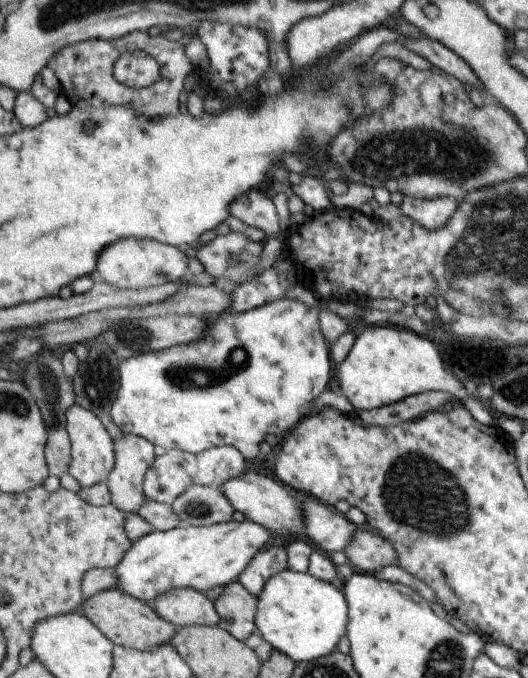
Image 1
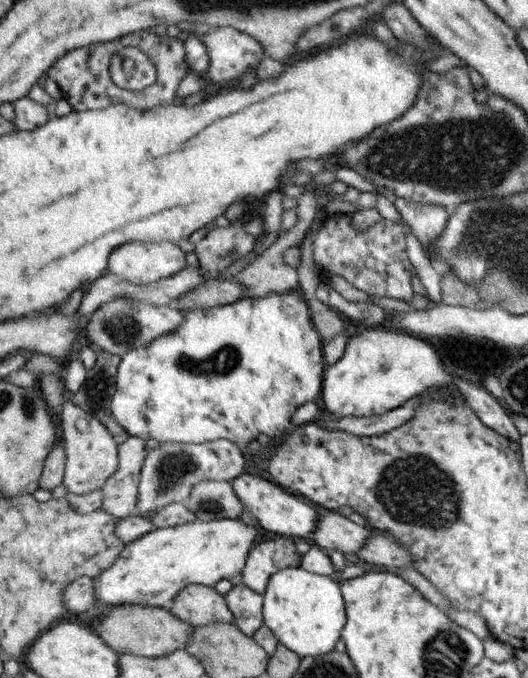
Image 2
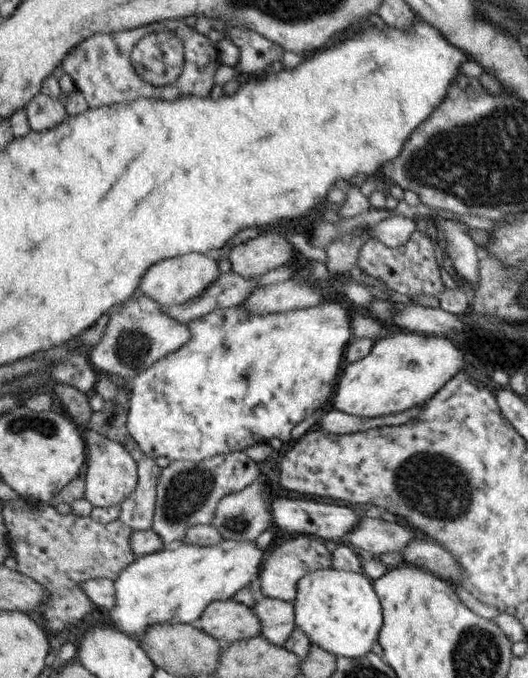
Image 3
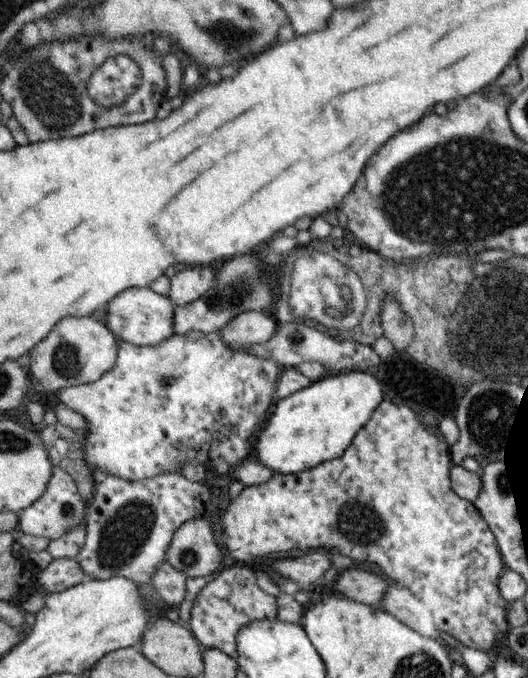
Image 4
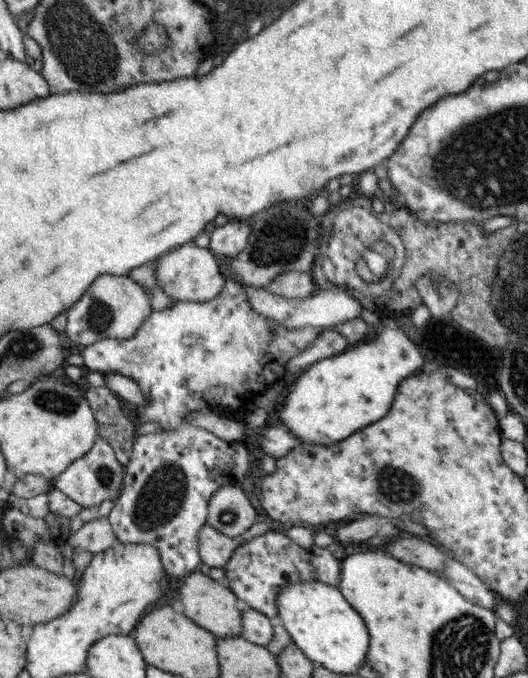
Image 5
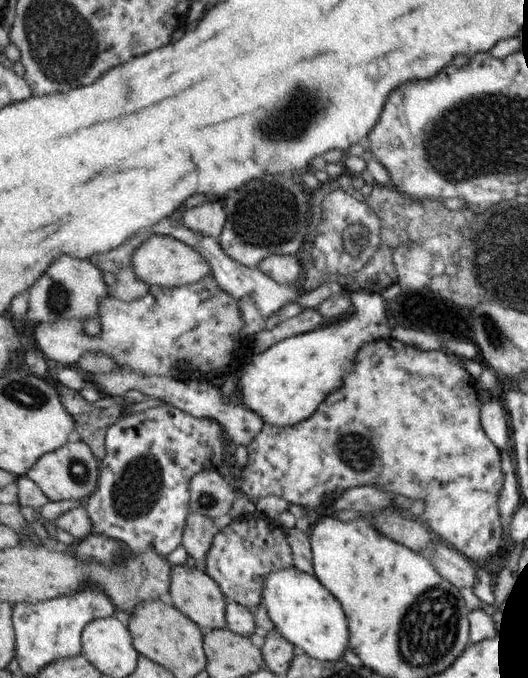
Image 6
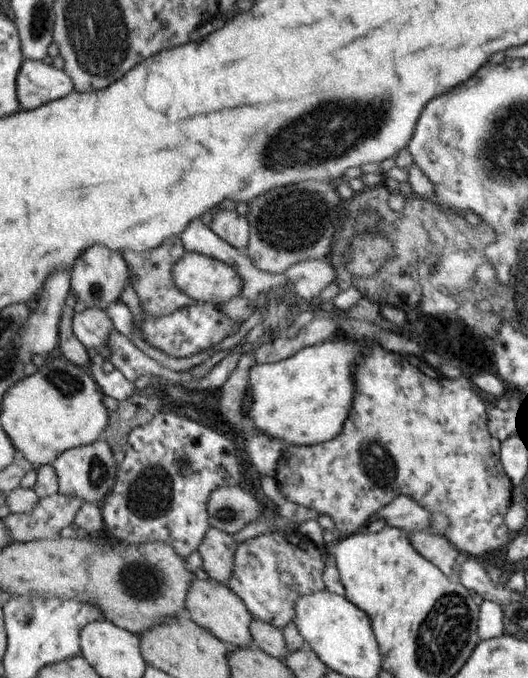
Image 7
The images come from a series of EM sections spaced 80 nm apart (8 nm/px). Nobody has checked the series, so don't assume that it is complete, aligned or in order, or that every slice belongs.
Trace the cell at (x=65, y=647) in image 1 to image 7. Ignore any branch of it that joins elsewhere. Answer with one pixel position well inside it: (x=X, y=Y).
(x=116, y=654)

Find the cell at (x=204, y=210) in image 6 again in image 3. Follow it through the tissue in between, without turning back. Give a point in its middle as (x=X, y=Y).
(x=269, y=252)

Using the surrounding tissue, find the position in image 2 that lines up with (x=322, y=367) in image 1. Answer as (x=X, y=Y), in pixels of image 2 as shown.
(x=319, y=372)

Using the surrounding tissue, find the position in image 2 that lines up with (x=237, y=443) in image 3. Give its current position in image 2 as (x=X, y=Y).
(x=222, y=429)

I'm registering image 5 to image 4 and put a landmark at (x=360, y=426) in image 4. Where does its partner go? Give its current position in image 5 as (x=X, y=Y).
(x=402, y=391)

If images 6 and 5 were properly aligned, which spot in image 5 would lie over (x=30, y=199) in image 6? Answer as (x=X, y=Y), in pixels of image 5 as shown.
(x=64, y=209)

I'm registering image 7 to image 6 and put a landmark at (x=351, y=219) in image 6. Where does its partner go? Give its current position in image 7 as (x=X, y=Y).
(x=376, y=228)

